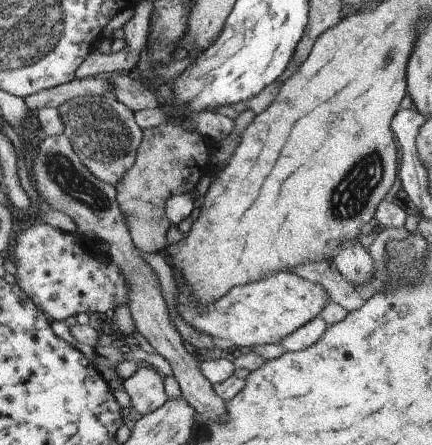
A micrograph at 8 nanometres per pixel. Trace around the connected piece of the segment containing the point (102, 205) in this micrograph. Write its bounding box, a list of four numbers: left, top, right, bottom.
[31,135,226,423]

